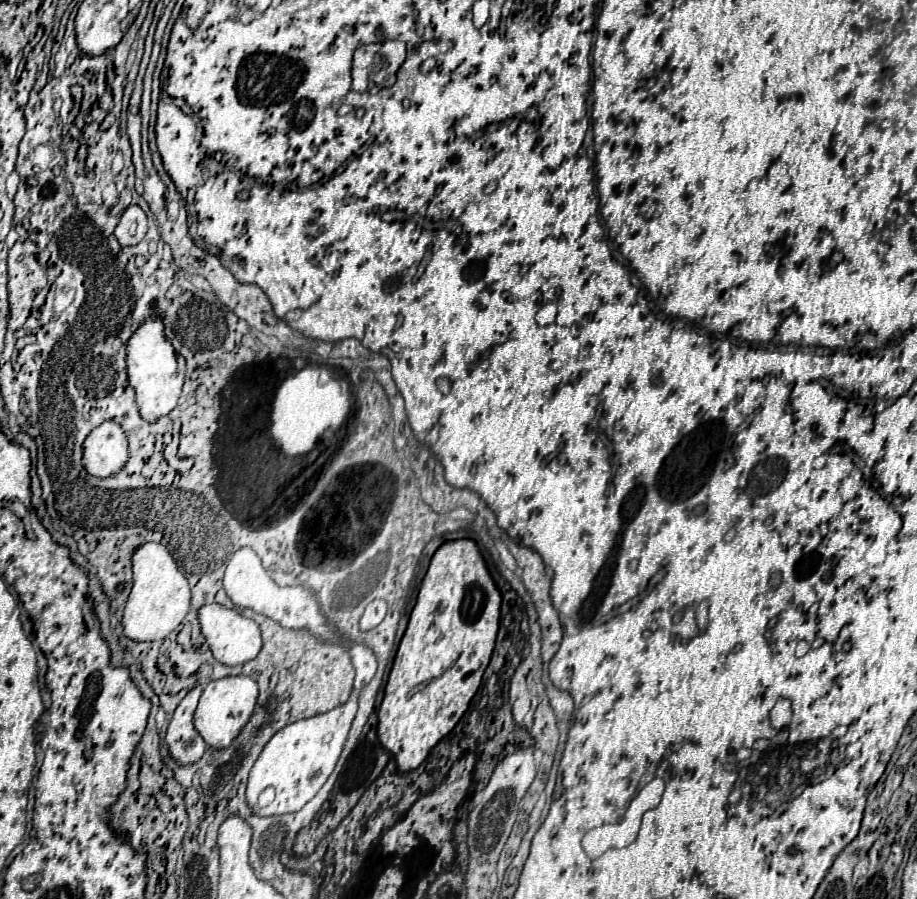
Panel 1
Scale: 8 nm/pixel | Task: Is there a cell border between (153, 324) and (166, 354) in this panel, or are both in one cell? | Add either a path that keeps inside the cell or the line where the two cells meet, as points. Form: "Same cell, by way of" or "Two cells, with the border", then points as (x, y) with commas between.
Same cell, by way of (150, 343)

